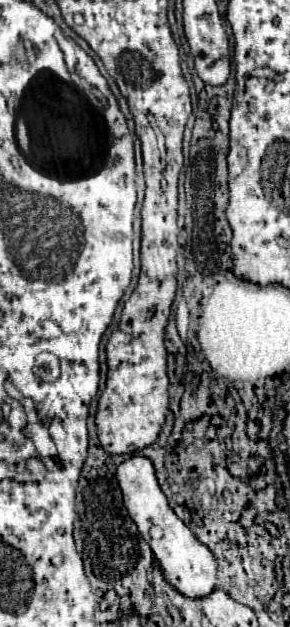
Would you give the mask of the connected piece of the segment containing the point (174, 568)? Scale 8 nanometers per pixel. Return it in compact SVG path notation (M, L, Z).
M134 455L118 467L116 479L124 495L124 505L144 541L152 547L166 581L186 597L204 597L212 593L216 587L216 557L168 505L168 499L158 485L152 461L144 455Z

